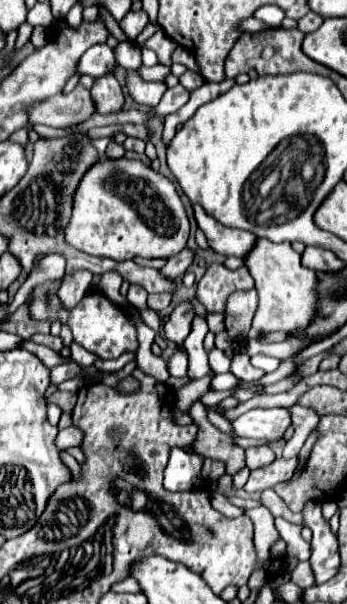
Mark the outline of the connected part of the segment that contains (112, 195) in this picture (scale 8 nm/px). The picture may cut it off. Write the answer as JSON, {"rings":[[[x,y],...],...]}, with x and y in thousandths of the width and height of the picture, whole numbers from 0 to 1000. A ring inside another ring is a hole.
{"rings":[[[294,263],[225,306],[190,402],[277,425],[369,432],[386,425],[484,429],[542,399],[542,359],[496,300],[409,267]]]}

